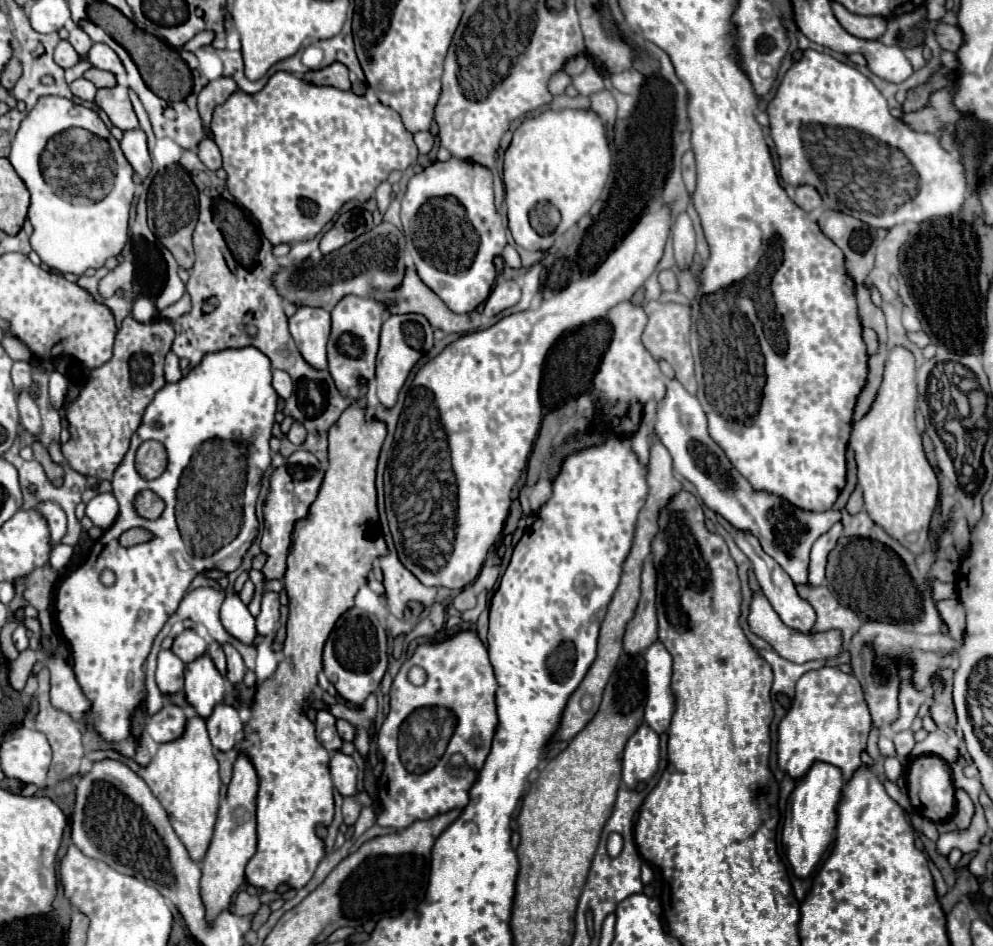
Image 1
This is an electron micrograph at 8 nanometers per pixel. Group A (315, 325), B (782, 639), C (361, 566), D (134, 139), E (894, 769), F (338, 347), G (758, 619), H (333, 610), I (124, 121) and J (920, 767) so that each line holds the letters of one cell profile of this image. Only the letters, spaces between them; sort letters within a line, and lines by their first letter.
A
B G
C H
D
E
F
I
J

